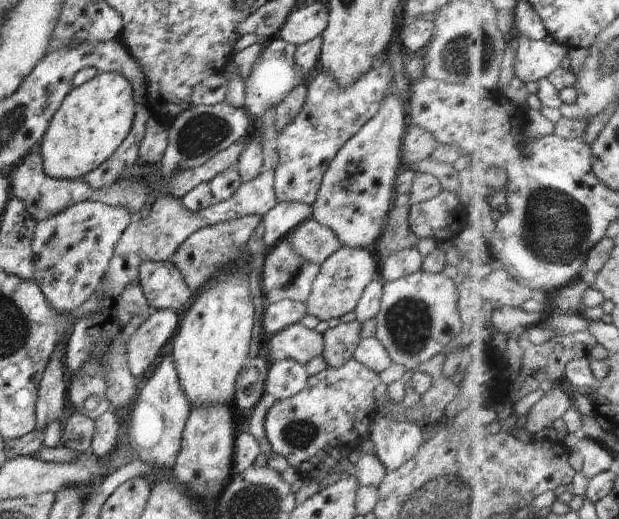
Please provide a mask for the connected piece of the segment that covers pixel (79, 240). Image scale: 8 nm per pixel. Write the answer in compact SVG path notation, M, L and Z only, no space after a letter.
M84 200L37 222L31 243L34 280L51 308L69 319L99 288L116 244L133 219L126 208Z

